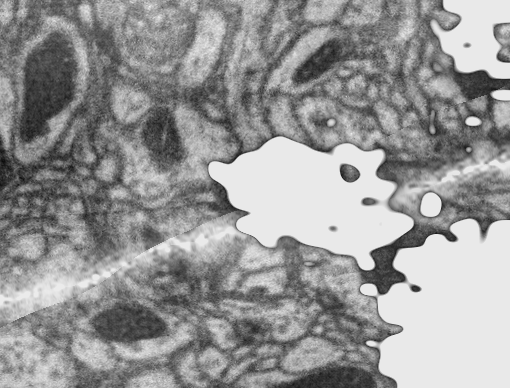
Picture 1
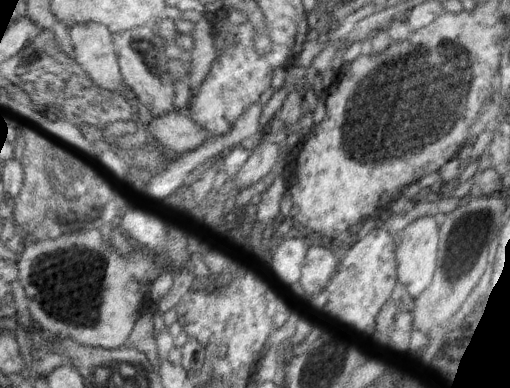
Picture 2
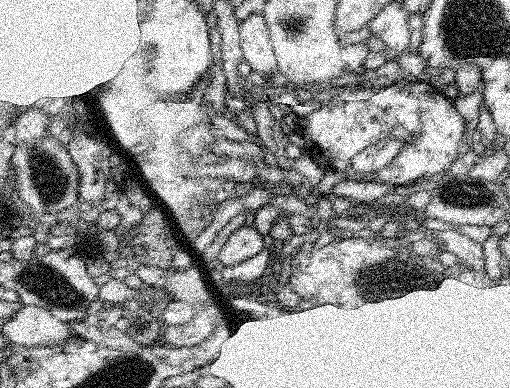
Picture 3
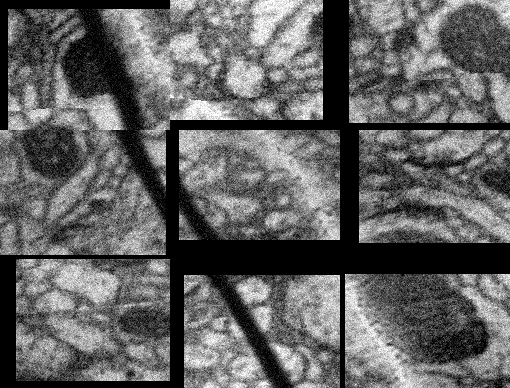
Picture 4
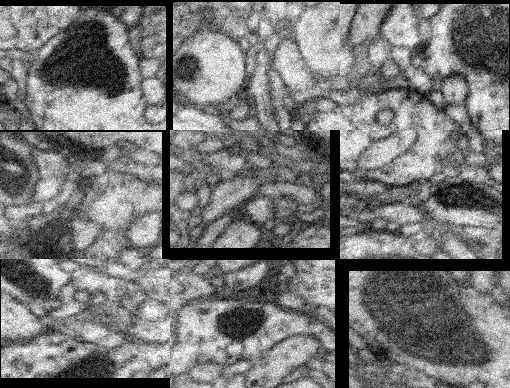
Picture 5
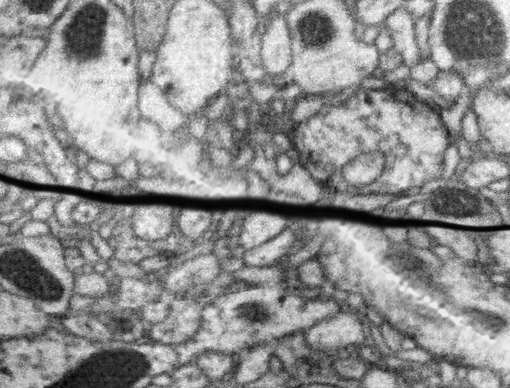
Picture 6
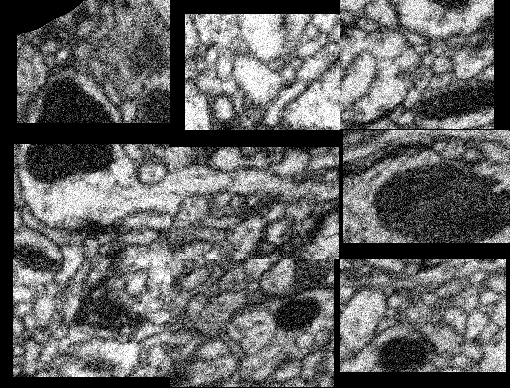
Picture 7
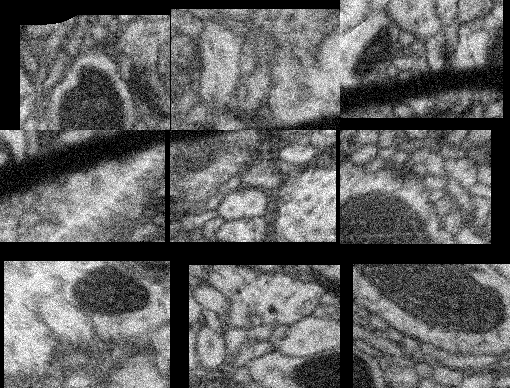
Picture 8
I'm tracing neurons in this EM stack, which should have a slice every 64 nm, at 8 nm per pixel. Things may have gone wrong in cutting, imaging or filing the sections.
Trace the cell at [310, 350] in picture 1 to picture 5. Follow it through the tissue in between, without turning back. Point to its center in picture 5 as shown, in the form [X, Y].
[269, 372]

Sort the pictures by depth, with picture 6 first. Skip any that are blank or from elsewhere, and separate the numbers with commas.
6, 3, 5, 7, 4, 2, 8, 1

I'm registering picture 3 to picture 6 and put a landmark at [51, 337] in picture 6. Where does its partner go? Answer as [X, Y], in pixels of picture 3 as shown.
[65, 343]

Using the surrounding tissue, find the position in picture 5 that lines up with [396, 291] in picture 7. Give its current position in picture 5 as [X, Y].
[329, 350]

